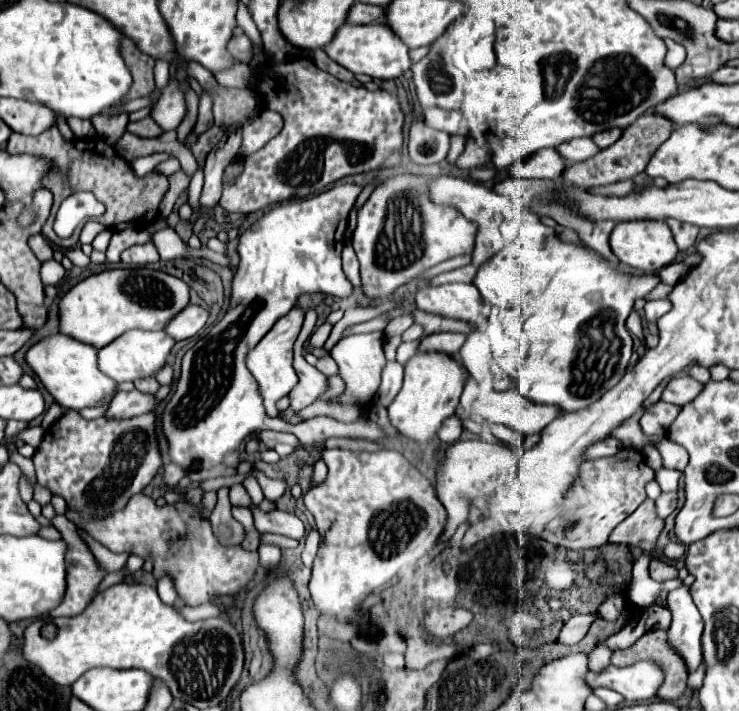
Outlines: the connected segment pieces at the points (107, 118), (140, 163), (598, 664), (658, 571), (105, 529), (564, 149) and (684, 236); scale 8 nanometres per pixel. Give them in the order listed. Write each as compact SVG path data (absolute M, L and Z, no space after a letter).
M118 113L118 115L96 115L90 119L96 133L104 139L108 139L110 145L116 143L116 139L126 131L126 125L128 125L128 113Z
M154 153L154 155L148 155L148 157L138 157L132 161L132 169L136 175L146 175L148 171L152 171L158 163L166 161L170 155L166 153Z
M602 641L588 656L588 666L593 672L600 672L610 664L612 651Z
M661 556L651 560L648 571L654 581L666 581L666 579L674 579L678 575L678 571L672 565L668 565Z
M216 491L204 493L202 501L198 505L188 503L188 501L178 501L174 505L164 505L164 507L158 507L152 497L138 493L128 501L124 511L116 511L114 515L108 515L106 519L84 521L84 519L80 519L80 515L76 511L66 511L66 517L70 521L78 523L82 529L86 529L98 543L102 543L104 547L108 547L114 553L132 553L132 555L140 555L144 561L150 559L154 563L152 575L156 579L162 579L164 575L170 577L174 581L178 597L186 605L196 607L196 605L202 605L202 603L210 603L220 595L236 595L238 591L242 591L252 581L256 567L258 567L258 553L256 551L248 551L242 545L224 547L216 539L212 525L210 525L210 513L212 513L214 505L216 505Z
M580 137L580 139L570 139L568 143L560 143L560 147L556 147L556 151L568 161L584 161L594 157L600 149L596 147L596 143L592 141L592 137Z
M666 219L666 223L670 225L680 251L684 251L684 249L688 249L688 247L692 247L696 243L698 227L692 227L692 223L680 223L676 219Z

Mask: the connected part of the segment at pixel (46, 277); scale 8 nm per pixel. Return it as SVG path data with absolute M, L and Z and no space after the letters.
M48 259L42 263L40 275L42 275L42 283L44 285L56 285L62 277L64 277L64 267L56 261L56 259Z

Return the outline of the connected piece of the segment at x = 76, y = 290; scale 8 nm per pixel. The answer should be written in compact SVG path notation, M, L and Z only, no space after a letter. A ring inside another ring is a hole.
M148 267L106 269L76 283L58 303L58 329L96 349L108 345L128 329L162 331L190 301L190 287L164 271Z

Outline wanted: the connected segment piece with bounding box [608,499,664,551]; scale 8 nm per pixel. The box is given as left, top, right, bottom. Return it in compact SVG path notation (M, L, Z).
M646 499L626 521L622 521L610 535L610 543L636 545L649 551L654 550L656 539L664 529L664 521L656 515L652 499Z

